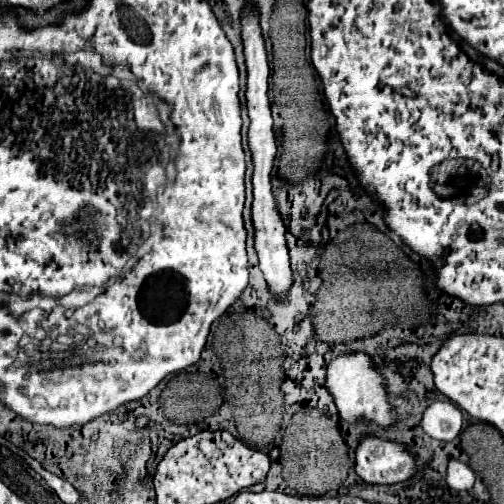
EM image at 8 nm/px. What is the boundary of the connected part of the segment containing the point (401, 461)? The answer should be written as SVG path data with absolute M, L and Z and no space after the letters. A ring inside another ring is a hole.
M363 436L355 456L355 472L367 484L399 484L415 476L417 456L405 444Z

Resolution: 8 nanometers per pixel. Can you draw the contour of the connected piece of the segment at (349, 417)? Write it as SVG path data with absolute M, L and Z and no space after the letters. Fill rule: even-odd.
M349 352L349 354L341 354L339 358L335 358L327 368L327 388L335 396L337 410L345 422L363 420L363 422L375 422L385 428L393 424L395 416L387 402L385 378L379 374L379 370L375 368L373 360L367 354Z

